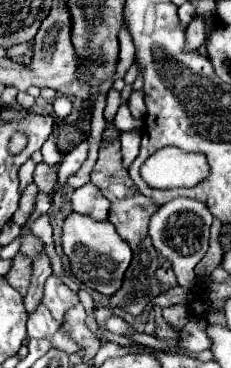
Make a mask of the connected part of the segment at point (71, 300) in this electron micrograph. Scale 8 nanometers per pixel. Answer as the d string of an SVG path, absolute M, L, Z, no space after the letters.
M50 276L46 280L46 286L44 286L44 298L42 298L42 304L52 312L52 316L62 322L64 320L64 314L78 306L80 300L78 300L78 294L72 292L58 276Z

